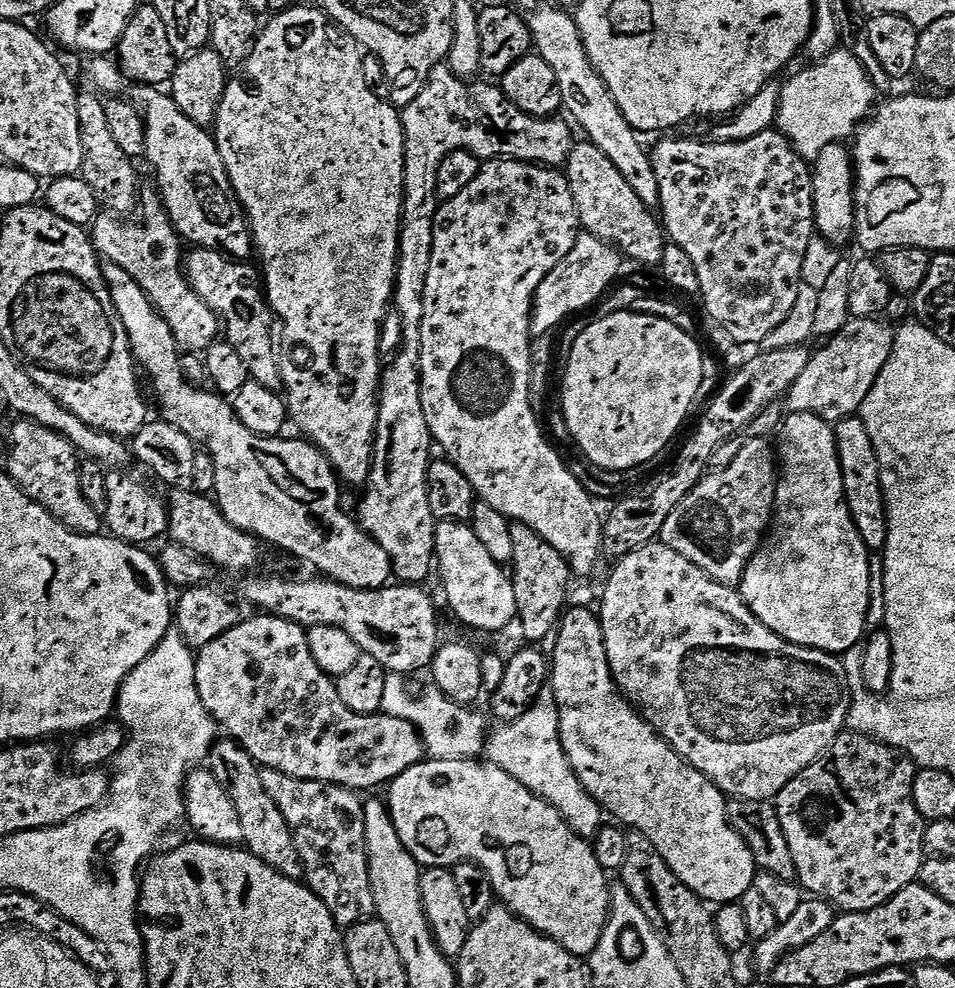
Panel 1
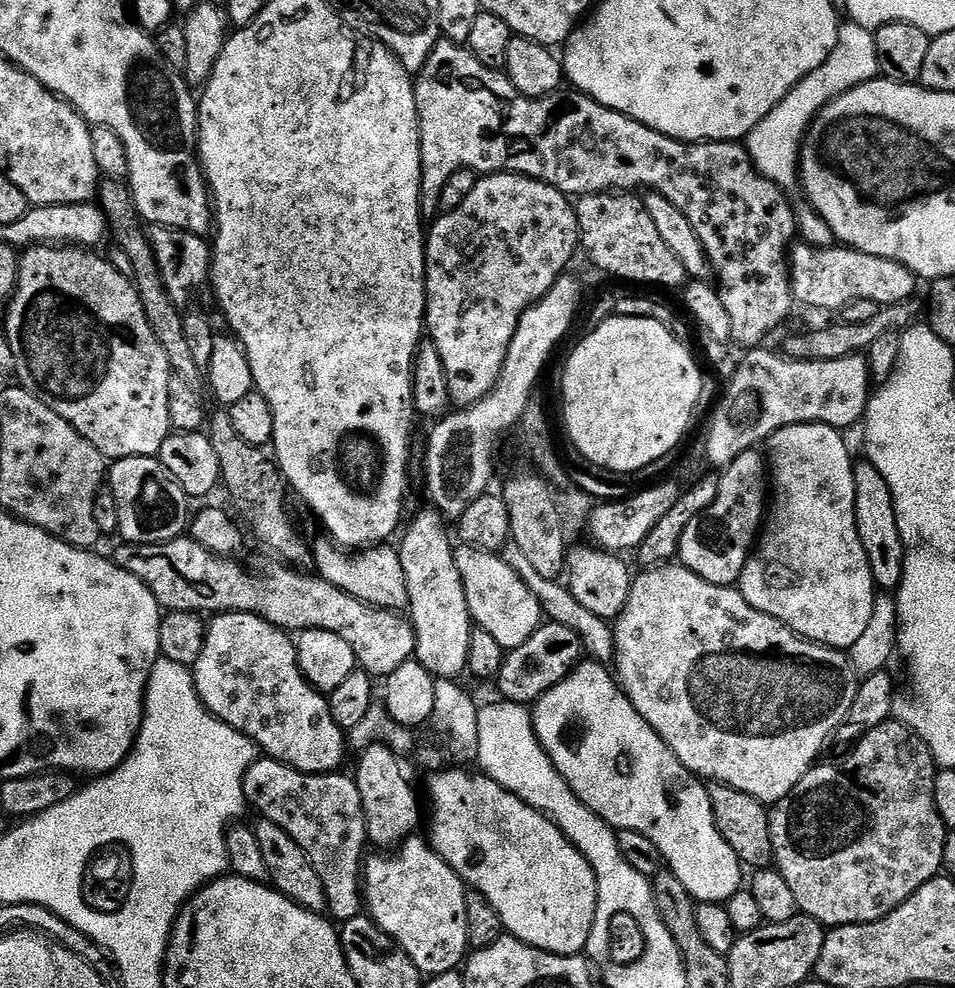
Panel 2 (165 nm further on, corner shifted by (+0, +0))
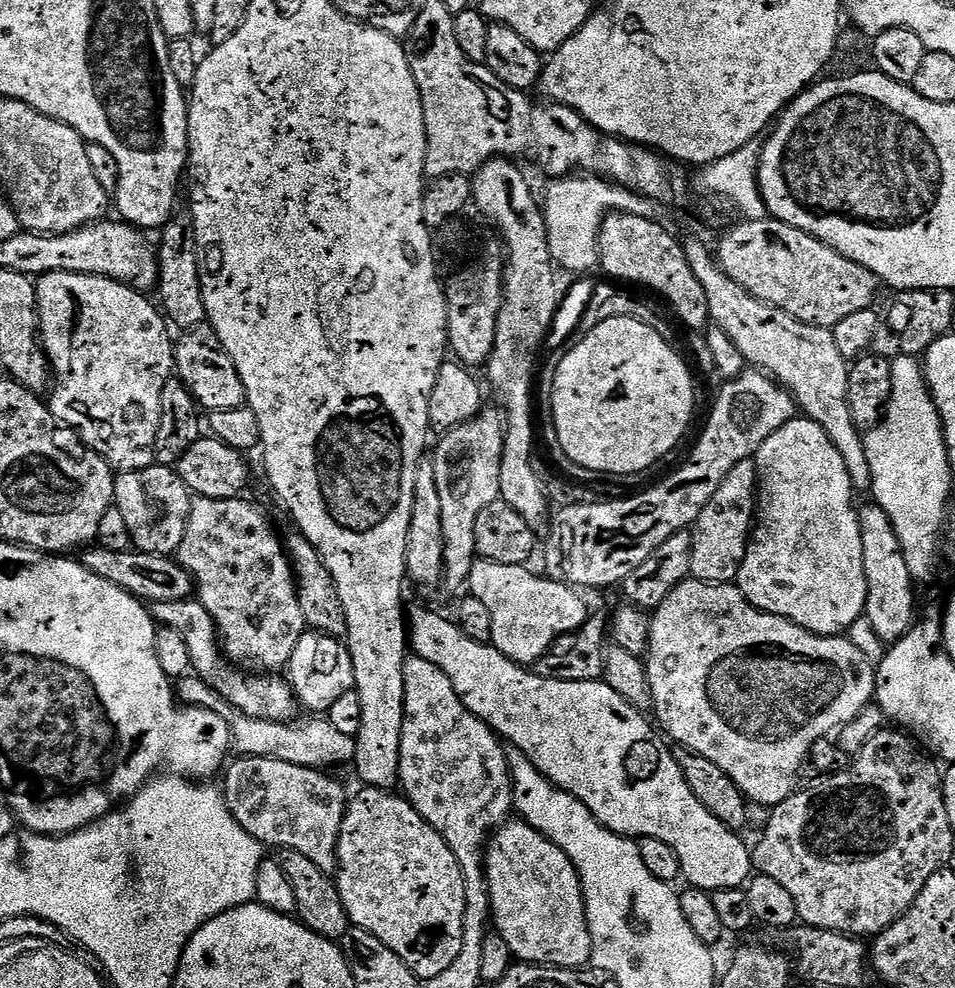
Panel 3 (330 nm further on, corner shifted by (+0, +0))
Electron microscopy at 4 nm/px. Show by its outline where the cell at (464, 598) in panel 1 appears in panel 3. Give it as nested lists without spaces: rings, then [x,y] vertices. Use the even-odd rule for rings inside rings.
[[[477,558],[472,561],[466,585],[471,596],[486,605],[490,622],[494,622],[492,647],[521,666],[535,665],[556,637],[577,632],[590,618],[590,611],[580,597],[583,595],[577,589],[558,580],[549,580],[544,574],[535,576],[530,569],[523,564],[506,566],[502,562]]]

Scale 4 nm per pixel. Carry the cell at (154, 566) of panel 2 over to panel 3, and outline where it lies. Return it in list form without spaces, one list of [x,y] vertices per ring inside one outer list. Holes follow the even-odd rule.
[[[89,546],[83,549],[82,562],[86,570],[98,574],[98,578],[106,578],[106,582],[114,582],[114,586],[126,590],[141,602],[178,602],[189,599],[194,592],[192,576],[181,564],[167,556],[155,556],[153,552],[115,552],[99,546]]]

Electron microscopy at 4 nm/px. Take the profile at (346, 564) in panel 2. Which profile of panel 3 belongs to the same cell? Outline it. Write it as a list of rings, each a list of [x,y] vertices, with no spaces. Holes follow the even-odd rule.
[[[408,608],[406,627],[411,651],[426,662],[434,662],[438,670],[450,678],[461,702],[488,725],[497,737],[526,754],[528,761],[548,781],[557,784],[564,792],[574,794],[574,798],[578,798],[578,802],[582,802],[582,806],[586,806],[586,810],[590,810],[590,814],[594,814],[594,818],[598,818],[598,822],[602,822],[602,826],[611,832],[629,838],[649,836],[666,842],[666,846],[678,854],[683,879],[688,879],[687,883],[691,887],[714,893],[719,888],[747,885],[754,872],[749,845],[744,845],[733,829],[718,822],[718,818],[714,818],[714,814],[710,814],[710,810],[706,810],[706,806],[694,798],[694,790],[690,790],[673,749],[655,727],[652,729],[648,725],[649,717],[645,713],[639,712],[630,706],[630,702],[614,694],[614,690],[610,690],[603,679],[566,682],[542,678],[535,671],[506,658],[491,644],[466,638],[459,624],[449,617],[448,620],[428,608]]]

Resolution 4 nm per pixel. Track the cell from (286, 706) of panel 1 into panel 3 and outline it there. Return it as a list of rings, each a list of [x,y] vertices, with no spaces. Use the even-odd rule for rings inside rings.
[[[189,598],[178,602],[152,604],[150,611],[157,625],[172,628],[178,634],[182,634],[186,650],[190,650],[192,672],[199,676],[209,689],[217,691],[230,706],[254,719],[273,720],[278,723],[297,719],[298,701],[292,693],[292,685],[279,675],[257,674],[230,662],[220,647],[216,623],[210,618],[208,611],[200,605],[199,599]]]

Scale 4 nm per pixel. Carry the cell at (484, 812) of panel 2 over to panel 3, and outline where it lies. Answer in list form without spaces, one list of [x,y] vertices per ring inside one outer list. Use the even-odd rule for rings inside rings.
[[[509,819],[489,839],[484,878],[488,882],[495,931],[506,938],[506,946],[510,946],[517,961],[577,970],[591,961],[592,939],[580,876],[554,842],[523,820]]]

